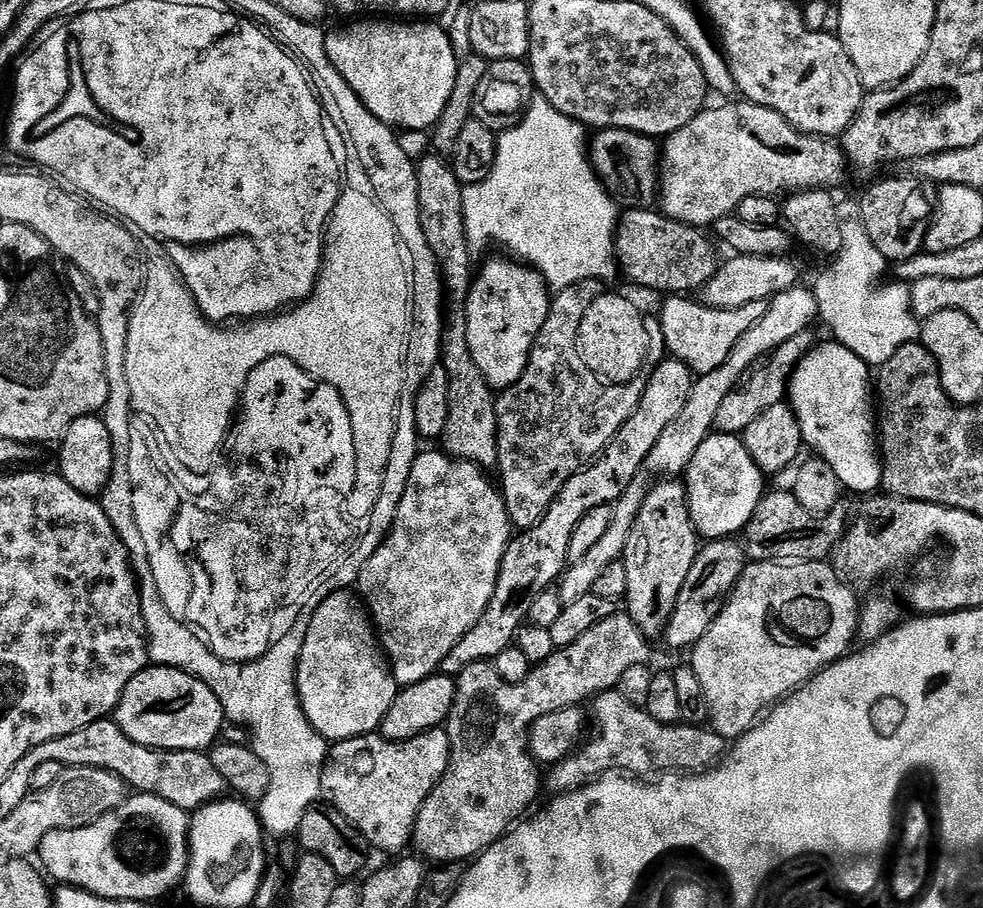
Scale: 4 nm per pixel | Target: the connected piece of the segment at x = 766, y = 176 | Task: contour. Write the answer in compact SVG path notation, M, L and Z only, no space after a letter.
M720 102L717 108L705 107L682 130L674 130L663 141L660 157L659 207L664 215L701 230L733 215L742 198L792 194L797 190L836 190L844 180L846 157L835 139L807 136L799 132L782 114L751 102Z

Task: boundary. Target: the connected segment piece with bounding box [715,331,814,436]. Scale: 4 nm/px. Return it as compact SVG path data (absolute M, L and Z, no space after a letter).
M811 331L794 334L794 338L790 338L790 342L782 342L782 346L778 346L763 360L753 364L737 384L735 392L726 394L726 399L722 402L721 409L718 410L715 431L724 432L728 436L742 434L746 430L746 426L751 426L760 415L766 410L770 410L770 406L785 403L788 383L792 381L792 375L798 362L814 347L812 335Z

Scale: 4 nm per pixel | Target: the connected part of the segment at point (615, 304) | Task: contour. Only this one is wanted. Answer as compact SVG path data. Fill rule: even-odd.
M605 291L590 302L590 310L586 310L586 318L582 318L578 350L582 362L586 362L588 369L601 380L610 384L631 384L645 371L644 363L652 352L652 336L634 301Z

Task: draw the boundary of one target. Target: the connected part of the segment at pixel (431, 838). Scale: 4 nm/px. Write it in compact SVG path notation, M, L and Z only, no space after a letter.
M618 610L610 618L590 626L590 630L586 630L586 634L578 638L578 642L553 652L550 658L546 658L546 662L535 665L530 675L517 684L506 682L506 678L498 674L495 663L487 660L474 666L466 666L466 670L455 677L456 697L446 721L452 756L448 760L443 778L436 783L434 790L430 790L426 802L422 802L418 812L416 828L412 832L415 851L429 861L436 860L432 862L455 864L468 859L471 861L491 844L502 839L525 815L523 812L535 802L540 784L542 788L541 765L537 764L528 751L528 729L534 726L534 722L538 722L538 718L542 718L542 714L575 708L603 692L613 691L619 685L622 674L630 670L630 666L649 663L648 644L649 637L638 630L627 611Z

